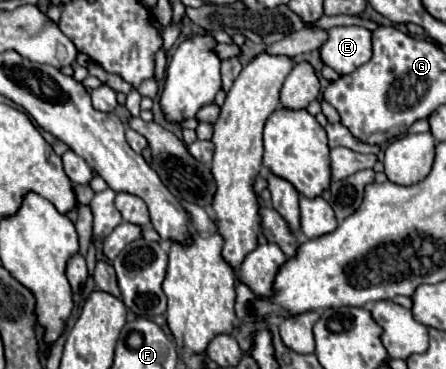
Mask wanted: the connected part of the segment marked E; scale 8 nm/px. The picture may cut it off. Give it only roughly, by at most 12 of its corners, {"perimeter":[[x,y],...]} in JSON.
{"perimeter":[[335,26],[321,60],[349,74],[371,60],[371,32]]}

